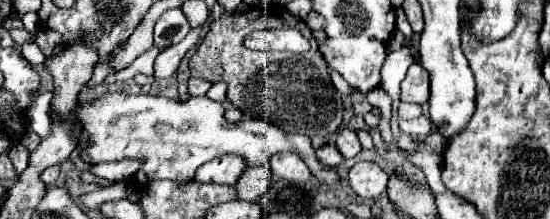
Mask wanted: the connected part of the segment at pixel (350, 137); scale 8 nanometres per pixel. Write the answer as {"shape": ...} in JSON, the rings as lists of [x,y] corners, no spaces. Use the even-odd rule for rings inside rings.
{"shape":[[[346,127],[340,129],[340,133],[336,137],[336,147],[338,147],[338,151],[342,153],[344,159],[352,159],[362,151],[356,133],[352,129],[346,129]]]}

